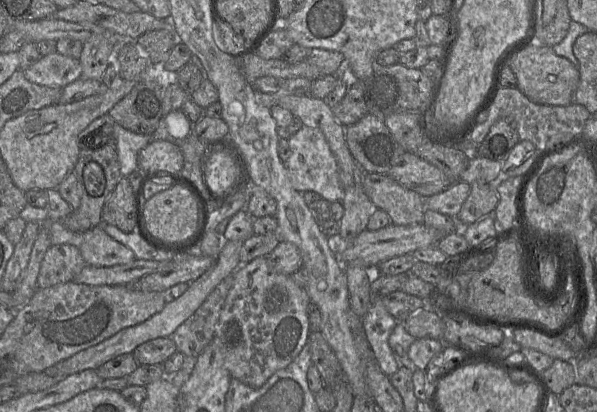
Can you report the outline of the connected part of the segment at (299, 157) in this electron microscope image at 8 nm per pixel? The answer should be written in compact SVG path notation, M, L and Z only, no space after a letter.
M303 125L288 138L290 156L284 163L292 186L300 193L316 192L329 202L343 201L344 187L340 181L337 162L319 128Z

